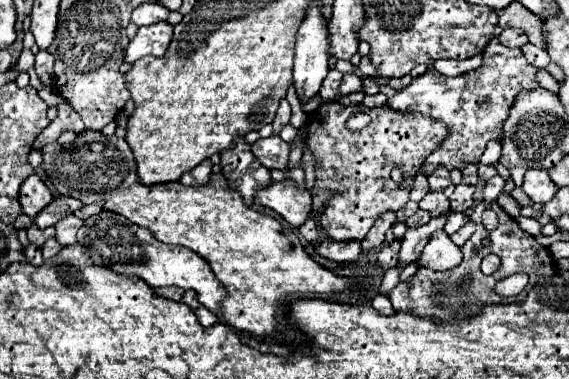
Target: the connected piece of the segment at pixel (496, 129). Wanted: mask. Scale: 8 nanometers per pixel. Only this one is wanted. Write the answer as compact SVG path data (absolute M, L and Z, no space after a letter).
M498 37L482 53L482 65L458 77L444 77L436 69L426 71L422 77L412 79L412 83L388 99L388 105L396 111L422 113L432 119L444 121L450 127L448 139L436 153L424 161L424 175L432 175L440 165L446 169L464 169L468 163L480 163L486 143L496 139L502 141L502 125L508 119L510 107L520 91L532 91L538 87L538 69L526 61L520 49L504 47Z

